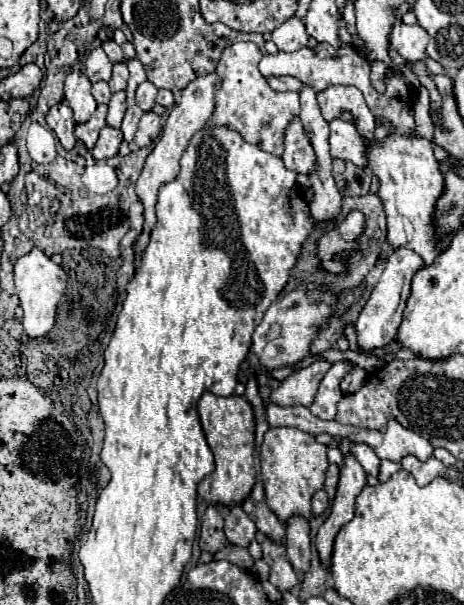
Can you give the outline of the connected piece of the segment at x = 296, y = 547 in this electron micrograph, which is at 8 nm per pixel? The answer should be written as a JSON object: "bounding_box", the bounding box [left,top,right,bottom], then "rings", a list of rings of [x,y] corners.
{"bounding_box":[285,516,311,574],"rings":[[[293,516],[287,522],[287,534],[285,534],[285,546],[287,546],[287,560],[295,568],[295,572],[305,574],[309,570],[311,562],[311,540],[309,540],[309,520],[301,516]]]}

